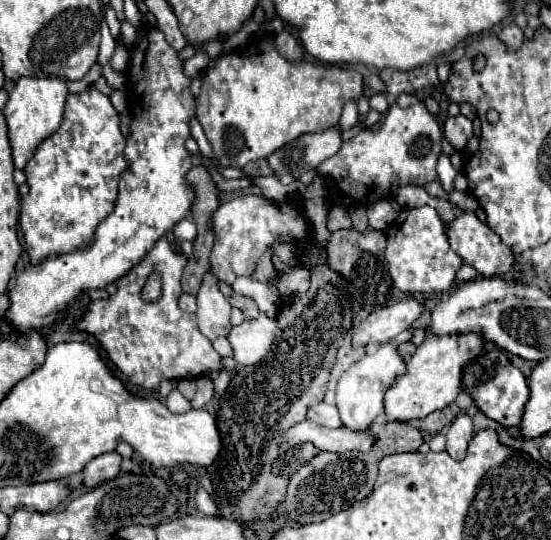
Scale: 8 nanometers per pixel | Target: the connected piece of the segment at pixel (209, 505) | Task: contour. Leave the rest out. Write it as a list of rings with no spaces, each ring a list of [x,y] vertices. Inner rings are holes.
[[[197,488],[197,496],[195,496],[195,500],[197,500],[197,508],[199,508],[205,516],[215,516],[215,514],[217,514],[217,506],[215,506],[215,502],[207,496],[207,492],[205,492],[203,488]]]

